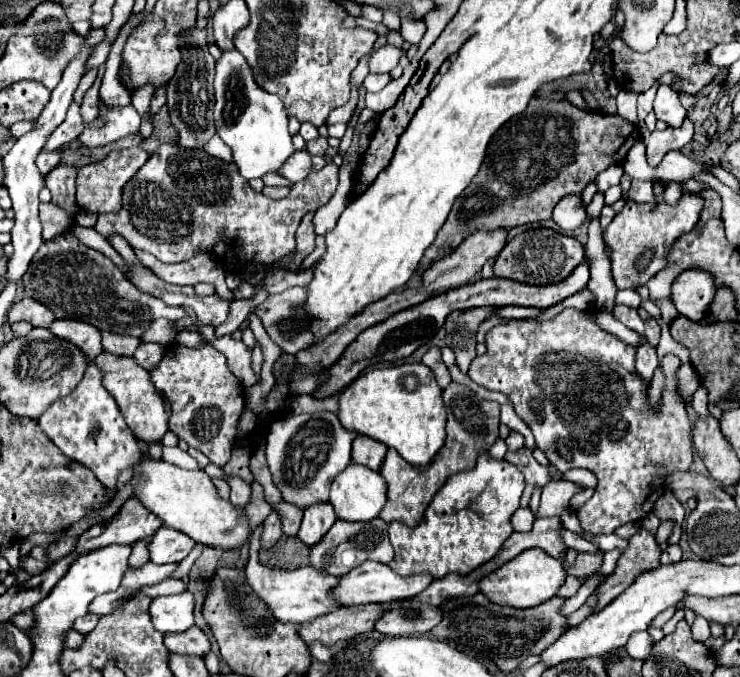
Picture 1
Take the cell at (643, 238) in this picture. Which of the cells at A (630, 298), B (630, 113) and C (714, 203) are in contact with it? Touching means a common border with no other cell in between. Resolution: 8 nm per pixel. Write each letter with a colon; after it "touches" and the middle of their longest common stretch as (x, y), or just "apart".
A: touches (626, 288)
B: apart
C: touches (701, 209)

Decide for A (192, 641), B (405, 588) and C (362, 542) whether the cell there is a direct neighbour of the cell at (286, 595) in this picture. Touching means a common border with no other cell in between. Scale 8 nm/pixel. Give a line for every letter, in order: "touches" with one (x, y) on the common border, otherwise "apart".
A: apart
B: touches (333, 596)
C: touches (322, 572)

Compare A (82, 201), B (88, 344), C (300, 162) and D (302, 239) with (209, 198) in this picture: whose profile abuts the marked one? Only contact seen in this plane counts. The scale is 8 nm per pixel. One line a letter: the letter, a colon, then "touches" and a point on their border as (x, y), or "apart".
A: touches (124, 189)
B: apart
C: touches (303, 179)
D: touches (297, 229)

